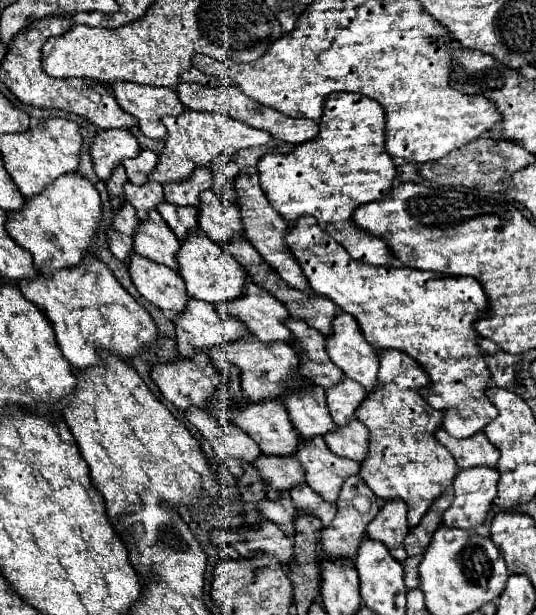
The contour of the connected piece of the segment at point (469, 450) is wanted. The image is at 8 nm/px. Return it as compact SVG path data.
M444 429L436 431L436 439L448 447L452 457L456 459L460 469L470 469L470 467L496 467L498 463L498 449L486 439L484 431L478 431L476 435L468 439L454 439L450 437Z

